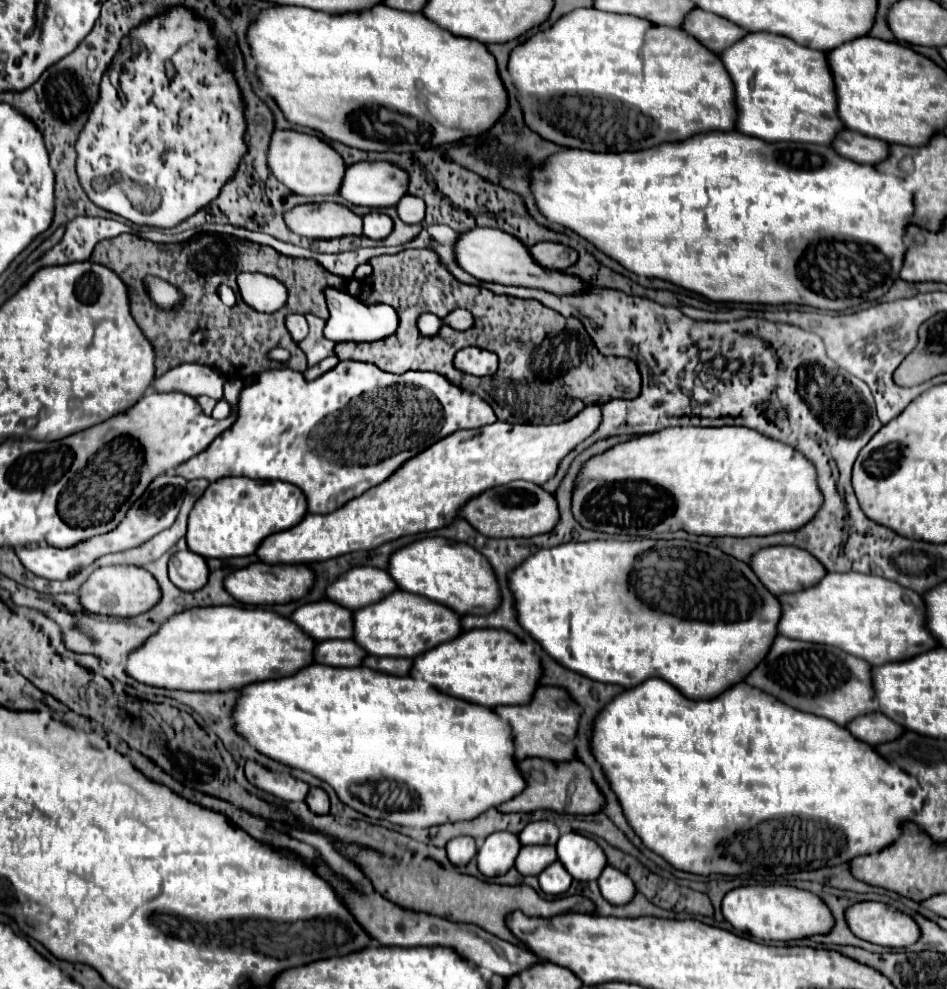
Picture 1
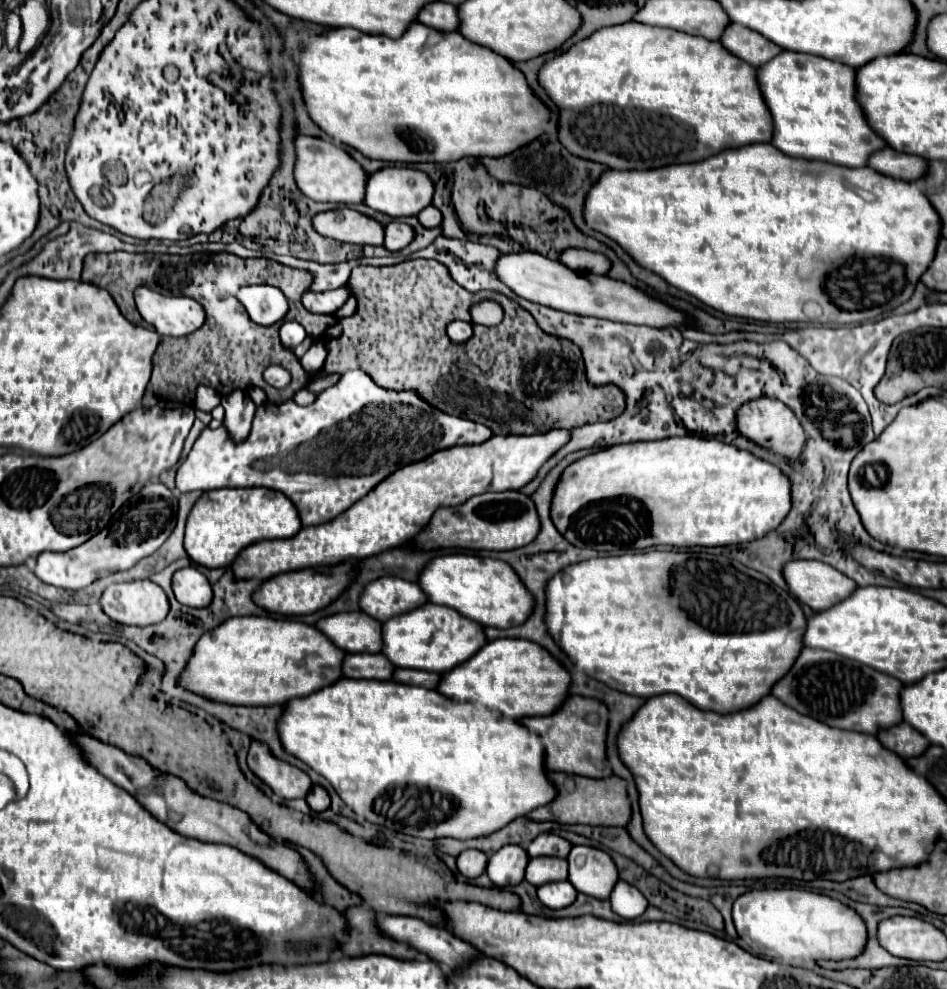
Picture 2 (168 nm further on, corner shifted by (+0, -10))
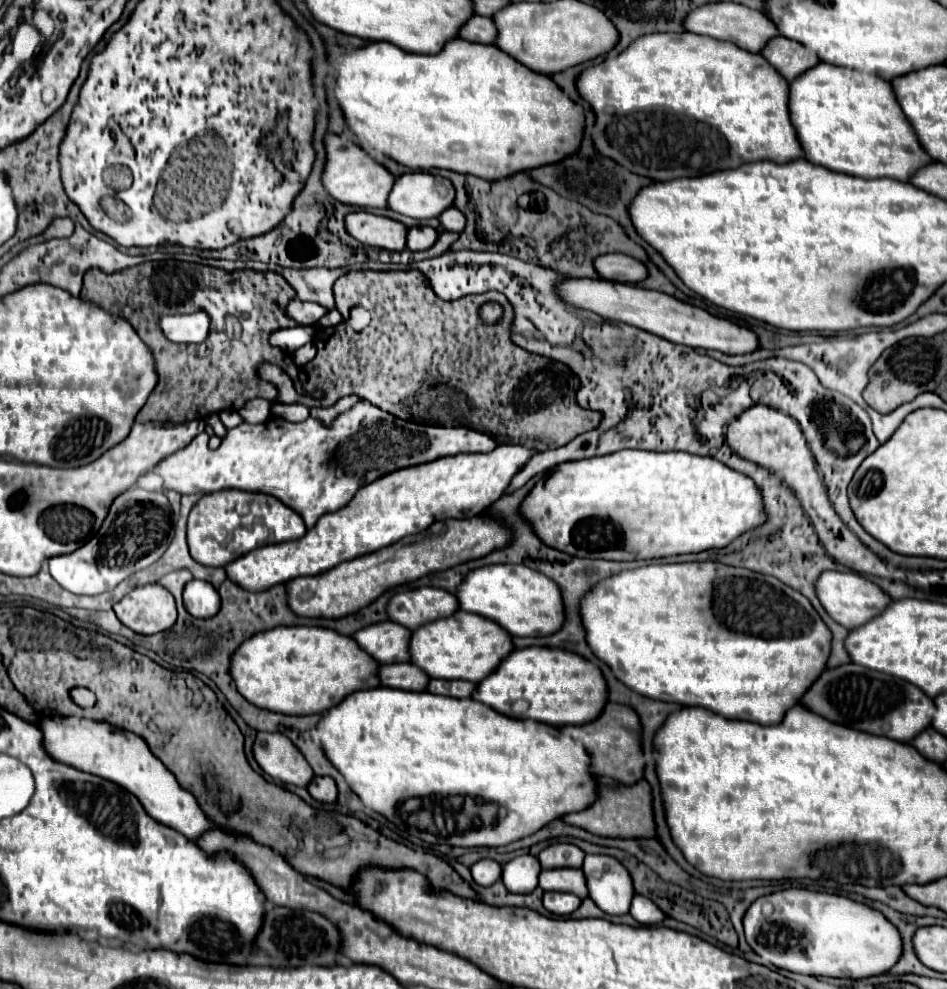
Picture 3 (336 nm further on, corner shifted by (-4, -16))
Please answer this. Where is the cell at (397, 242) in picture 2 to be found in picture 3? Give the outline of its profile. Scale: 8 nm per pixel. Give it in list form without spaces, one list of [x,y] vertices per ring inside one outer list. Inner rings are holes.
[[[418,226],[408,230],[408,250],[428,250],[438,240],[438,230],[430,226]]]

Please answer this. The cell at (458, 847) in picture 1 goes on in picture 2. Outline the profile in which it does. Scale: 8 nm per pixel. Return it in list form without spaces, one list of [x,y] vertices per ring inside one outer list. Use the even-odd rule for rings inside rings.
[[[464,850],[464,852],[460,852],[460,856],[456,860],[456,866],[458,866],[462,876],[478,878],[486,870],[486,862],[488,862],[488,856],[484,852],[480,852],[480,850]]]

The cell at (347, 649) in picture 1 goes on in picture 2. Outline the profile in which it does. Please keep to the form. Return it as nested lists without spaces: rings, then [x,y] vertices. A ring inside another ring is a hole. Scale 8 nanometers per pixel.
[[[346,654],[342,660],[342,674],[346,678],[374,678],[390,680],[394,666],[382,654]]]

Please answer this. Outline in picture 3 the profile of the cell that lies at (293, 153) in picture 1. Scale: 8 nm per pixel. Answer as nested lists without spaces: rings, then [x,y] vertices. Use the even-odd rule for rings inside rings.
[[[328,134],[326,136],[326,168],[322,182],[326,190],[340,202],[362,206],[362,208],[386,208],[388,206],[388,192],[392,190],[392,184],[396,182],[396,176],[388,172],[382,164],[378,164],[366,150],[356,146],[344,136]]]

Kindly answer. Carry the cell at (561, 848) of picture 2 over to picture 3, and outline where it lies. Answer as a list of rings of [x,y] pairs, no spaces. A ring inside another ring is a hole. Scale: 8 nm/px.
[[[552,844],[544,848],[538,856],[544,870],[554,868],[582,868],[584,864],[584,852],[574,844]]]

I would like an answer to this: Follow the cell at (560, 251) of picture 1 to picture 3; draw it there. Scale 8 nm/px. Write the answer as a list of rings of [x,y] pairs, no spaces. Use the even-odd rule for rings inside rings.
[[[606,254],[596,258],[596,270],[606,280],[616,280],[626,284],[638,284],[648,278],[646,266],[640,260],[626,254]]]

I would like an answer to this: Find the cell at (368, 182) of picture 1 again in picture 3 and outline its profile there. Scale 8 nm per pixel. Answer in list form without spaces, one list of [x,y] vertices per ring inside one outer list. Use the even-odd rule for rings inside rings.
[[[408,172],[396,180],[388,204],[410,218],[438,218],[440,212],[452,206],[454,194],[456,190],[448,178],[428,172]]]

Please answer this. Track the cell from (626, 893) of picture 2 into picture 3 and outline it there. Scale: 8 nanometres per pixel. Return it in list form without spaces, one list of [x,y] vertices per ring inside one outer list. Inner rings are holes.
[[[634,896],[632,900],[632,908],[630,908],[630,914],[644,926],[654,926],[654,924],[660,924],[666,914],[660,912],[660,908],[656,908],[656,904],[644,896]]]

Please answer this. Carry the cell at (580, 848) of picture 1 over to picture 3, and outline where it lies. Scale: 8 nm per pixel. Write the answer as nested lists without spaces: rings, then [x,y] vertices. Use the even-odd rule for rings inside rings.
[[[586,856],[584,876],[590,898],[610,916],[628,914],[634,888],[628,870],[612,856]]]

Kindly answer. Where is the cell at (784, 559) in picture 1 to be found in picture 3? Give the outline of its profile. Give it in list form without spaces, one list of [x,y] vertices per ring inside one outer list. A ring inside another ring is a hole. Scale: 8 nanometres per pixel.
[[[824,572],[816,582],[816,594],[818,594],[822,606],[826,608],[826,612],[844,628],[856,628],[856,624],[870,620],[872,616],[876,616],[876,612],[880,612],[880,608],[884,608],[884,604],[888,604],[888,600],[892,600],[874,582],[862,578],[860,574],[854,574],[854,572],[844,572],[844,574],[842,572]]]

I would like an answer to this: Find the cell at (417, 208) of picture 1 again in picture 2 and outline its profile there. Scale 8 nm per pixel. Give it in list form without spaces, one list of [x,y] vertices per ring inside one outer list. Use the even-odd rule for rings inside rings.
[[[426,206],[426,208],[420,210],[420,214],[418,214],[418,222],[420,222],[424,228],[436,228],[436,226],[440,226],[440,222],[442,222],[442,214],[440,214],[434,206]]]

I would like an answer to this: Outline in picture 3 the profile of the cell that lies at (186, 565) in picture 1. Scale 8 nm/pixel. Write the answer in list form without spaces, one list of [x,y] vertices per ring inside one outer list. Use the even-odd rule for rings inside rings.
[[[190,580],[184,588],[184,606],[192,616],[208,618],[220,610],[220,596],[210,582]]]

